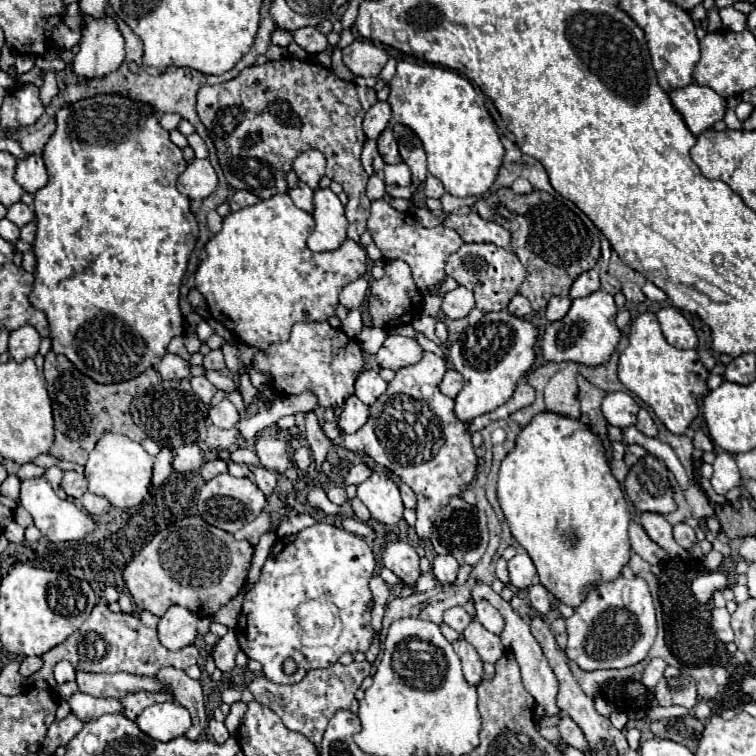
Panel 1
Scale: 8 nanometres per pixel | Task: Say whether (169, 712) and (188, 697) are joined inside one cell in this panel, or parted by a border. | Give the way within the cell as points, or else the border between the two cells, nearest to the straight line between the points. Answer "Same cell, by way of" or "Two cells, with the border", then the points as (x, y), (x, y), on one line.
Two cells, with the border (174, 702), (185, 707), (191, 716), (191, 727), (189, 727), (185, 736)

